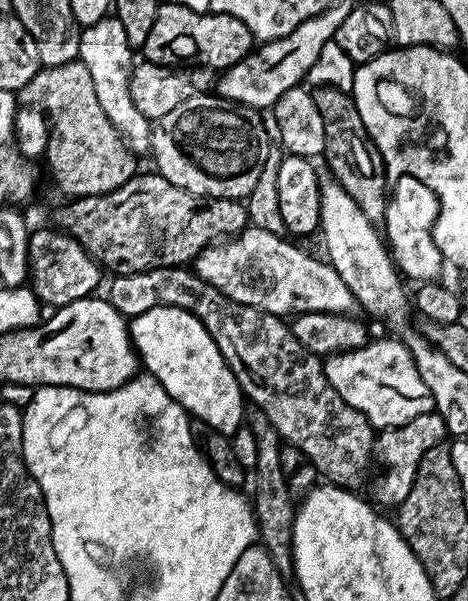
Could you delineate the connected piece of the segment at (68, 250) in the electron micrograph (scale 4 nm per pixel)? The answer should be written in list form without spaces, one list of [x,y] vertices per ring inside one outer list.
[[[53,227],[38,230],[35,228],[31,232],[30,242],[28,243],[28,263],[30,264],[30,272],[28,274],[29,288],[33,289],[39,302],[46,307],[76,303],[76,299],[84,299],[91,296],[97,290],[94,288],[101,283],[102,276],[104,276],[98,262],[91,259],[88,251],[84,251],[84,247],[76,239],[72,239],[67,233],[61,233],[59,229]]]

